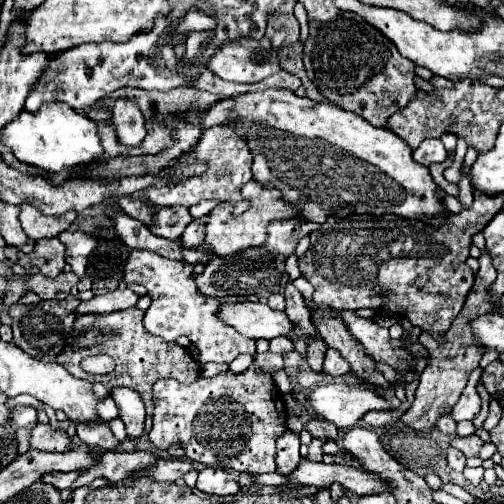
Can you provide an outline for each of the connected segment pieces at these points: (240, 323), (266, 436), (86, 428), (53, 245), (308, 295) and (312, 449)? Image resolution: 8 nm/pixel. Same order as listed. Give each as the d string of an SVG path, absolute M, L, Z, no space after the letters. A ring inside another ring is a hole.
M236 302L236 304L224 304L220 308L220 318L228 322L228 326L234 326L240 330L240 334L248 338L266 338L272 340L276 336L288 336L296 326L288 320L286 312L272 310L268 304L260 302Z
M250 366L242 374L222 372L212 378L198 378L198 382L182 384L172 378L162 378L154 384L154 426L150 430L150 440L154 446L166 450L168 446L180 446L186 452L186 458L208 464L212 468L226 468L236 472L274 472L276 470L276 440L286 432L286 406L284 398L274 386L272 378Z
M96 422L96 424L78 424L78 438L80 442L84 442L86 446L90 446L92 450L114 450L118 448L118 440L114 438L112 430L102 424L102 422Z
M44 238L36 242L34 252L28 254L28 262L38 266L40 272L46 276L58 276L66 264L64 252L66 248L58 238Z
M300 276L300 278L292 280L292 284L294 284L294 286L300 290L300 294L304 296L304 300L306 300L306 304L308 304L310 312L312 312L312 310L316 310L316 308L312 306L312 304L314 304L314 302L312 302L312 284L310 284L304 276Z
M312 440L310 442L310 446L308 446L308 460L312 460L312 462L322 462L322 456L324 456L324 452L322 452L322 442L324 440Z

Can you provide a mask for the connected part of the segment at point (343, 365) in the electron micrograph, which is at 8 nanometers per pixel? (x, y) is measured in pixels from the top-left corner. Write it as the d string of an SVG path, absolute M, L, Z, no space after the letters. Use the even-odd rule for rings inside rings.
M328 348L326 358L324 358L324 372L326 372L326 374L332 374L332 376L348 374L348 372L350 372L350 364L340 356L338 350Z

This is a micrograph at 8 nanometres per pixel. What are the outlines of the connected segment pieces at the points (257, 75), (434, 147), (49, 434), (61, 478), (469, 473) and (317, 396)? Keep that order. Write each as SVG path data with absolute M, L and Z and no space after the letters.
M264 36L262 40L238 38L234 42L224 44L210 58L208 70L222 80L250 84L260 82L280 72L282 68L270 38Z
M426 138L416 150L414 150L414 160L424 164L424 166L430 166L434 162L444 162L448 156L444 144L438 140L438 138Z
M36 424L28 438L32 450L46 450L46 452L64 452L70 446L70 438L64 430L52 430L50 426Z
M76 470L76 472L48 472L48 474L42 476L42 480L48 482L48 484L52 484L52 486L56 486L58 490L68 490L68 488L72 488L74 480L80 474L82 474L80 470Z
M478 466L478 468L464 468L462 474L464 474L464 478L466 478L470 484L480 486L482 476L484 476L484 468L482 468L482 466Z
M320 384L308 394L308 406L340 430L354 426L368 410L390 410L392 406L374 388L356 384Z

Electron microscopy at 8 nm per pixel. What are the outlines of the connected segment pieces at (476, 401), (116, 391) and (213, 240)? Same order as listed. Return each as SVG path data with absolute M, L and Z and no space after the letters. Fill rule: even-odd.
M480 370L478 372L472 372L470 374L470 380L464 388L464 394L460 396L460 400L450 408L450 416L460 422L460 420L472 420L478 410L480 410L480 396L476 392L476 382L480 380Z
M114 386L110 394L120 410L120 418L126 424L126 432L130 438L138 438L144 432L144 402L140 394L126 386Z
M250 180L244 188L242 188L242 196L250 202L250 208L240 214L240 216L230 216L232 206L230 204L218 204L210 214L208 214L208 224L206 224L206 238L204 242L210 246L210 254L218 256L218 258L226 258L226 256L234 256L234 254L242 254L248 248L254 246L262 246L266 240L266 226L274 220L288 220L294 218L298 214L298 210L292 210L292 206L288 206L282 198L278 190L272 190L272 186L260 186L258 182Z

